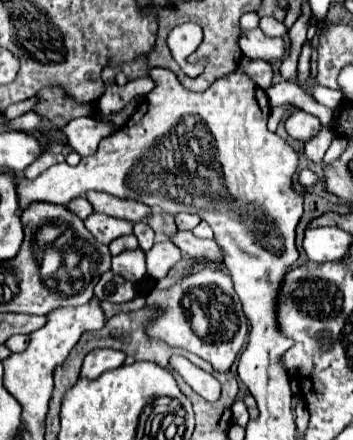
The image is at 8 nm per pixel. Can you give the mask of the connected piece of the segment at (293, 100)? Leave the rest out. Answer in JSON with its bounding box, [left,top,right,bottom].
[268,81,334,127]

